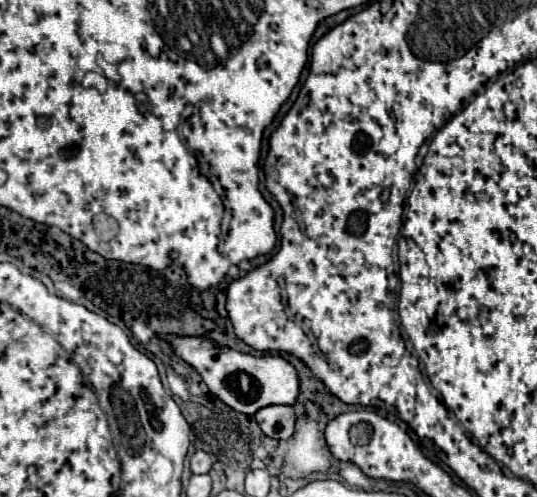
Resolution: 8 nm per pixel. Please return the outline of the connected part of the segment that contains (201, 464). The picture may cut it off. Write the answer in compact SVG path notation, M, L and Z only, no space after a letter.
M197 451L191 457L191 471L193 473L209 473L211 465L213 465L213 461L211 461L211 457L205 451Z

